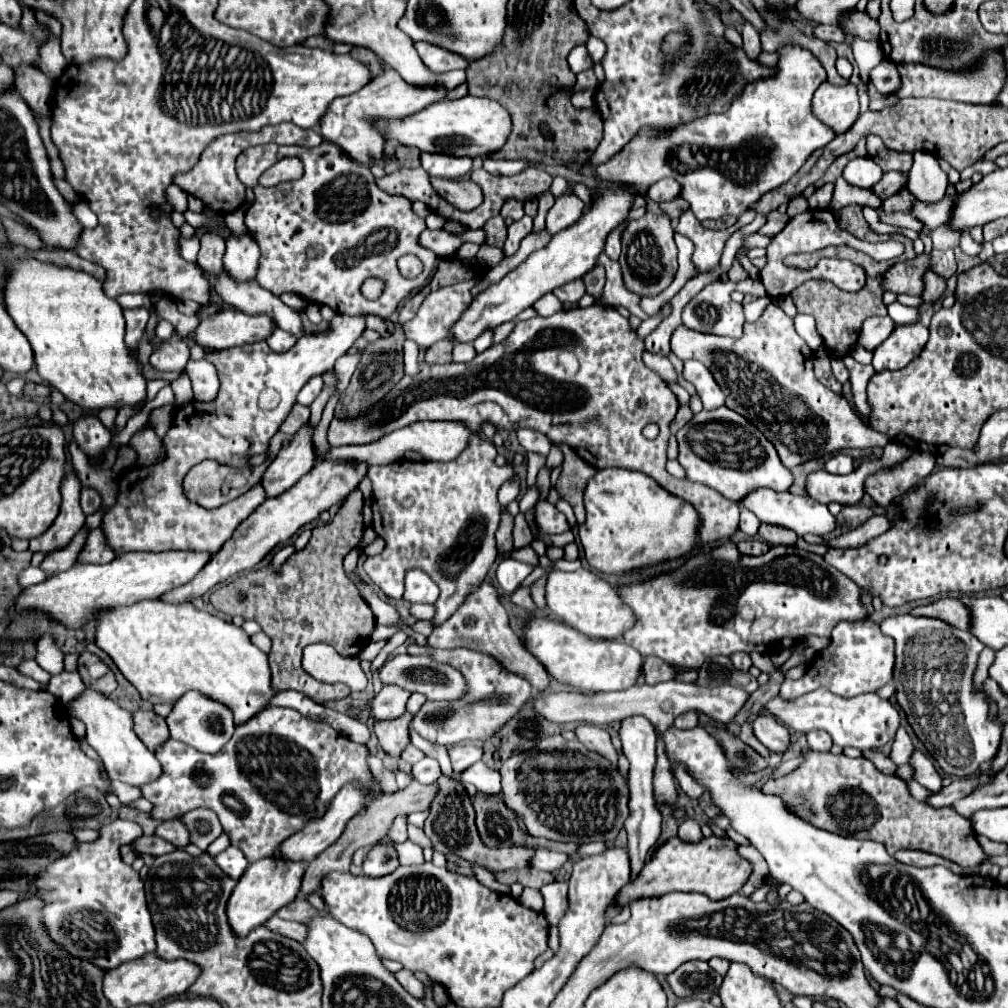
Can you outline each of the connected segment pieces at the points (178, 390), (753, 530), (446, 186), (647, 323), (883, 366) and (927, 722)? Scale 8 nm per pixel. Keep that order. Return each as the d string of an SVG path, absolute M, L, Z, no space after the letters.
M183 372L177 380L171 382L171 388L175 392L175 406L183 406L185 402L193 400L193 390L191 390L191 380L187 376L187 372Z
M741 508L741 522L739 522L739 530L741 530L741 532L745 532L745 534L753 536L753 534L757 534L759 524L761 524L761 522L759 522L759 518L757 518L751 510Z
M431 178L433 188L437 188L437 194L441 194L447 202L451 202L459 210L473 210L483 202L483 192L479 186L471 180L441 180L441 178Z
M657 316L657 318L647 318L647 320L643 320L641 326L637 328L637 336L643 340L645 336L649 336L649 334L657 328L657 324L659 324L659 316Z
M917 322L911 326L895 326L893 334L873 352L873 368L879 370L897 370L903 368L909 360L919 356L919 350L925 346L929 330Z
M897 614L885 618L881 622L881 632L895 640L895 668L893 668L893 684L895 684L895 698L901 710L907 716L917 738L925 744L929 754L935 758L939 768L945 774L953 776L969 776L979 770L979 764L989 762L1001 740L1001 726L989 720L989 704L983 686L975 686L973 674L977 668L977 658L985 648L979 638L971 632L957 630L939 618L925 618L925 616L911 616L911 614Z

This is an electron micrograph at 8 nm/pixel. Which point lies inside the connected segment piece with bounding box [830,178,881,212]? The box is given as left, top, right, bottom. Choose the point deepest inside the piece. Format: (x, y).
(845, 194)

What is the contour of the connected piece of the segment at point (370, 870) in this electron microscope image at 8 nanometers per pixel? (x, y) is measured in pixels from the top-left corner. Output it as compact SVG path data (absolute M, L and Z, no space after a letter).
M375 846L371 848L371 852L367 854L365 862L363 862L363 874L365 876L385 876L389 872L393 872L399 866L397 862L397 854L393 848L389 846Z

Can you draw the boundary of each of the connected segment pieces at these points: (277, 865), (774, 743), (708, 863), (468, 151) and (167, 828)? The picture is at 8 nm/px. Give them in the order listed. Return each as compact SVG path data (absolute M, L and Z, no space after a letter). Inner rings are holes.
M263 858L255 864L249 864L245 874L239 878L227 902L227 918L231 930L245 938L253 928L263 926L271 916L275 916L283 906L295 900L301 886L301 876L305 872L303 862L275 862L273 858Z
M771 714L757 716L751 726L763 746L767 746L773 754L785 754L791 744L791 732L787 726L781 726Z
M711 836L703 838L697 844L681 842L679 838L669 838L663 846L655 848L651 860L645 862L641 874L619 890L613 906L627 906L629 902L633 902L633 898L657 898L675 890L701 892L713 900L721 900L739 892L749 874L751 864L735 852L735 842L729 838Z
M467 94L461 100L441 100L421 112L395 122L379 122L381 132L387 140L405 146L415 146L425 152L441 152L455 156L489 156L503 148L511 134L511 114L489 98L477 98Z
M173 818L173 820L165 820L157 832L157 836L165 838L167 842L171 842L175 848L185 848L189 846L189 830L185 830L185 822L181 822L179 818Z

